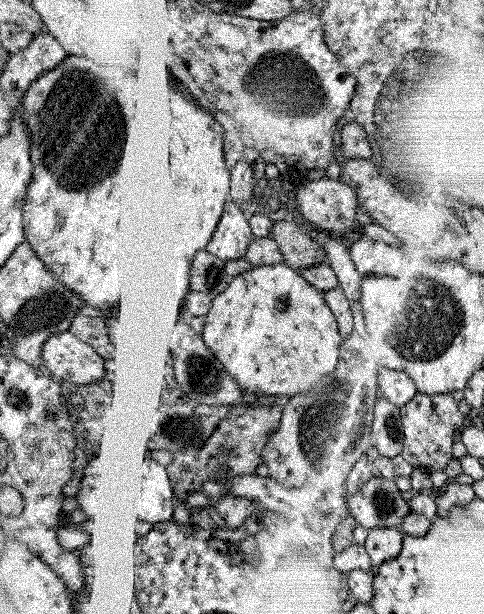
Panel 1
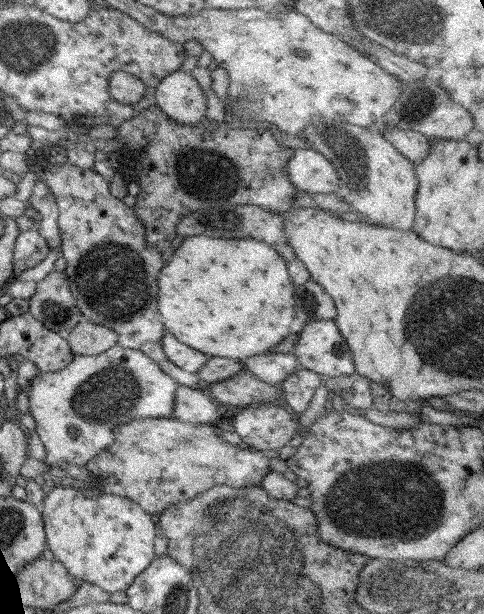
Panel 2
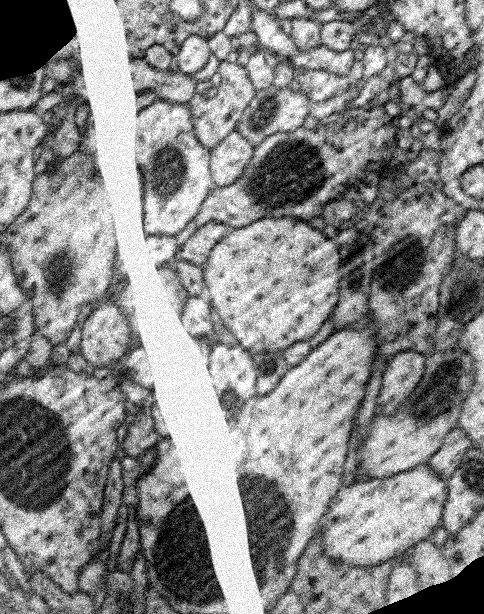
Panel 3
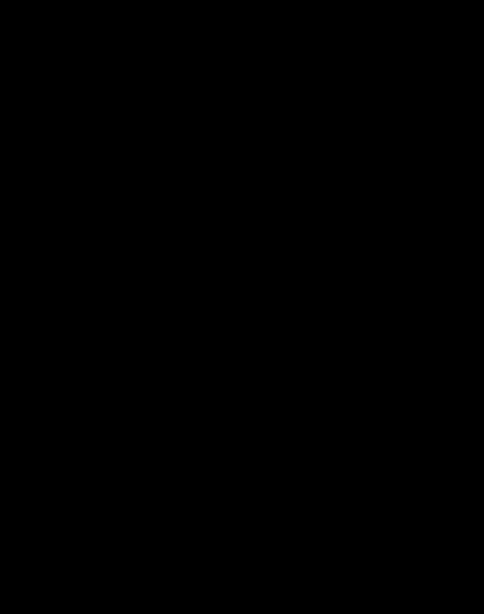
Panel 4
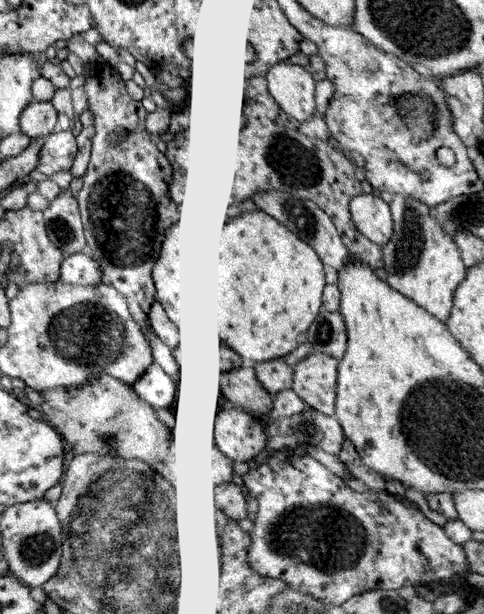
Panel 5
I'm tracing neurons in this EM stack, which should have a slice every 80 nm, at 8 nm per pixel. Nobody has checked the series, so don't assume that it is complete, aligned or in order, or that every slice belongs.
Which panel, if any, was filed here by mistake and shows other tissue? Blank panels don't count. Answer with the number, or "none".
none

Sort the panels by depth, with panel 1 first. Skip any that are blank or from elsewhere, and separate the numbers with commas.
1, 5, 2, 3

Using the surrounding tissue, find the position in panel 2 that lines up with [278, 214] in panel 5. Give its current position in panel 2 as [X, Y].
[215, 235]

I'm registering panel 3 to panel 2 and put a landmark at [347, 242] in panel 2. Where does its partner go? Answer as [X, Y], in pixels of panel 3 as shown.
[323, 410]

